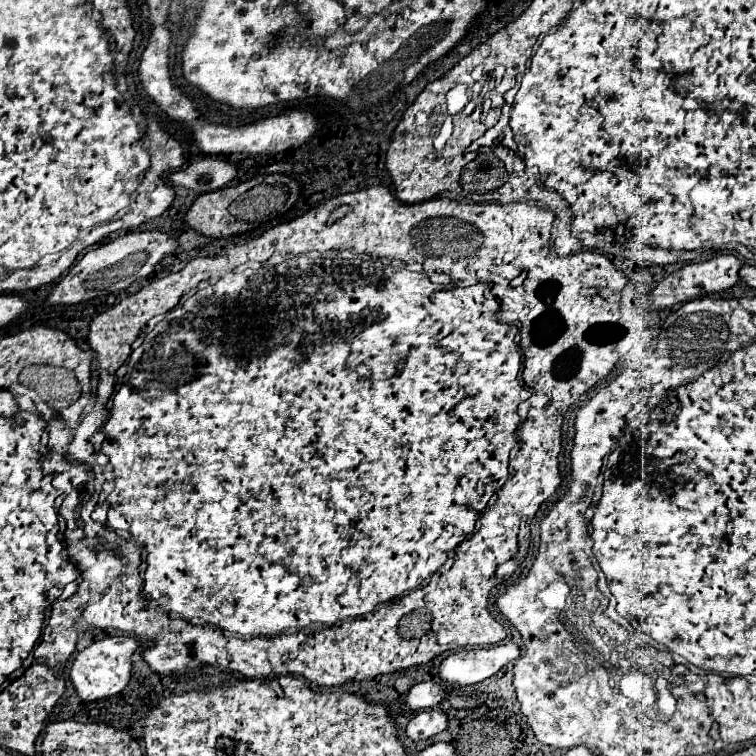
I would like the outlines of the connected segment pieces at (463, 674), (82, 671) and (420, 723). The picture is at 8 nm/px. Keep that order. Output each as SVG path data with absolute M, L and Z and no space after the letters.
M513 642L491 648L469 648L447 656L439 666L439 676L449 684L477 684L497 674L507 662L519 658L519 646Z
M113 636L113 638L103 638L85 648L83 652L79 652L71 668L71 682L75 684L77 694L89 702L119 694L131 680L131 668L133 668L131 656L135 654L137 646L139 642L131 636Z
M423 710L415 714L413 720L407 724L407 736L415 742L433 738L435 734L447 728L447 714L443 710Z

